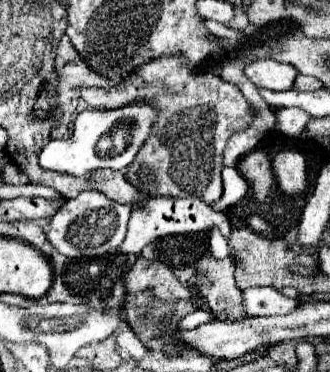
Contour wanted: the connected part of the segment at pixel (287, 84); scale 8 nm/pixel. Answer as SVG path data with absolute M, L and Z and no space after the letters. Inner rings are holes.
M255 60L245 66L245 76L259 88L269 90L291 90L297 78L297 70L293 66L281 64L277 60Z

